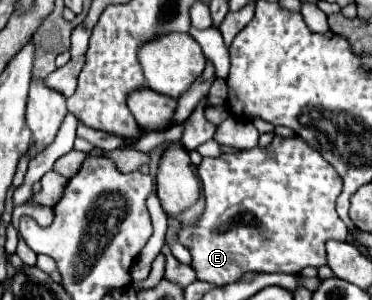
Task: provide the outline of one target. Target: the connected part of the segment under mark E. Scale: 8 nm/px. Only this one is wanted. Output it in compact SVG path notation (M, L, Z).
M275 136L271 140L269 146L261 148L261 146L255 146L251 150L241 150L241 152L231 152L231 154L221 154L217 158L203 158L203 162L199 164L197 168L197 174L199 174L199 180L201 180L201 186L203 186L203 194L205 194L205 212L201 216L201 220L197 222L197 228L181 228L179 230L179 242L189 248L191 256L193 256L193 268L197 272L197 278L199 280L205 280L205 282L213 282L213 284L231 284L231 282L237 282L241 278L241 274L245 272L287 272L287 274L299 274L305 266L323 266L327 262L327 252L325 252L325 244L327 240L347 240L347 226L341 222L341 218L337 216L335 212L335 200L337 196L341 194L341 188L343 188L343 180L339 176L339 172L319 154L319 150L315 150L313 146L309 146L303 138L299 136L293 136L293 138L281 138L281 136Z

